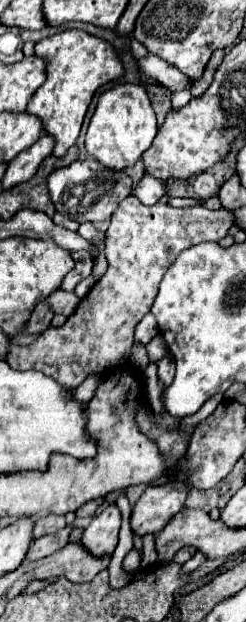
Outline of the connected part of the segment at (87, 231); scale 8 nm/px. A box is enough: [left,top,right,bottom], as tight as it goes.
[78,222,106,241]

